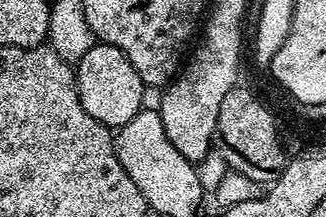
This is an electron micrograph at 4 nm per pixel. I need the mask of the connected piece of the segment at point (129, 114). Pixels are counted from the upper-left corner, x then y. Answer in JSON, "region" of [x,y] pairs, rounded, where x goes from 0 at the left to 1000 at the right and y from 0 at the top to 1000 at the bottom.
{"region":[[[325,203],[279,212],[273,240],[261,240],[261,258],[248,258],[248,276],[230,304],[230,382],[261,516],[273,516],[285,553],[322,571],[331,590],[383,576],[442,502],[439,373],[433,350],[420,350],[420,313],[396,295],[371,221],[347,221]]]}

